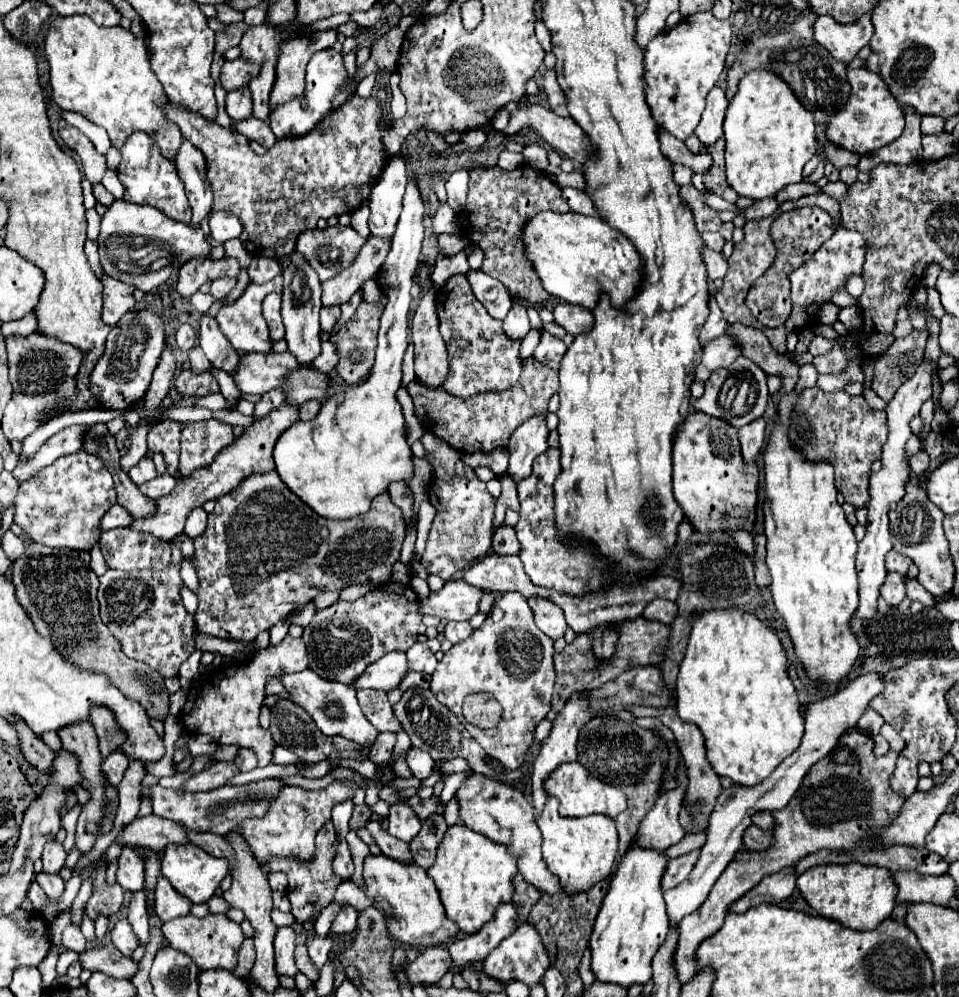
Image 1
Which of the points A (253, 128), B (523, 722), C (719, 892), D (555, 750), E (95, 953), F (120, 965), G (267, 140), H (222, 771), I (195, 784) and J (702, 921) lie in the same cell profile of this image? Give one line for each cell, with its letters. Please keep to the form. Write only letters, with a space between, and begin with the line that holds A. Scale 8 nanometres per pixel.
A G
B
C J
D
E F
H I

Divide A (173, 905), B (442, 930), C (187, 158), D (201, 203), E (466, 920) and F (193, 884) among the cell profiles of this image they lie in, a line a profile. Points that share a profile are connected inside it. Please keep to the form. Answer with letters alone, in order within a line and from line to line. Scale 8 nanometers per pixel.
A
B
C D
E
F

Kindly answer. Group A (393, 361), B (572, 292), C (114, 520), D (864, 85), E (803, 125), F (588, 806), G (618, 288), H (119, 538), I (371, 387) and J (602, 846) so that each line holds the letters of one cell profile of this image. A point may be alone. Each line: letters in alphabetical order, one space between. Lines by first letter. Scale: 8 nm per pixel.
A I
B G
C
D
E
F
H
J

